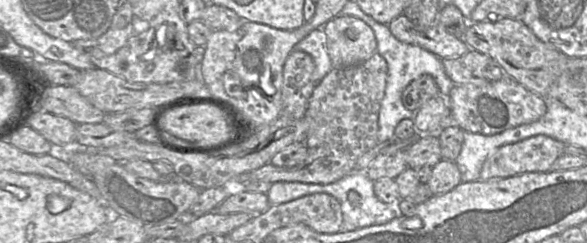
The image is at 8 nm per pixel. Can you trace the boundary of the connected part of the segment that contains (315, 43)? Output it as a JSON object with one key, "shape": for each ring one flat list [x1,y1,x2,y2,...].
{"shape":[[320,26,311,31,294,46,293,50,303,51,313,58,315,64,313,80,316,83,319,83,333,68,327,51,327,39,324,26]]}

